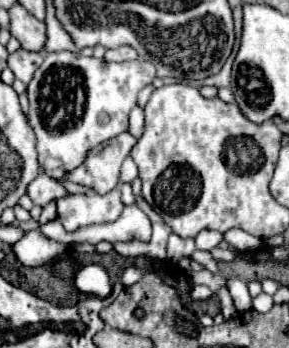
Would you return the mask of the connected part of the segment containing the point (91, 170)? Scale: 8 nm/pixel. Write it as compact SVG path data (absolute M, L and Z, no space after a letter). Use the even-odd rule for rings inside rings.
M121 133L101 143L97 149L91 149L91 153L87 153L87 159L83 165L79 165L79 169L67 173L67 179L87 185L97 193L109 193L119 183L121 163L133 149L135 141L137 139L131 133Z

